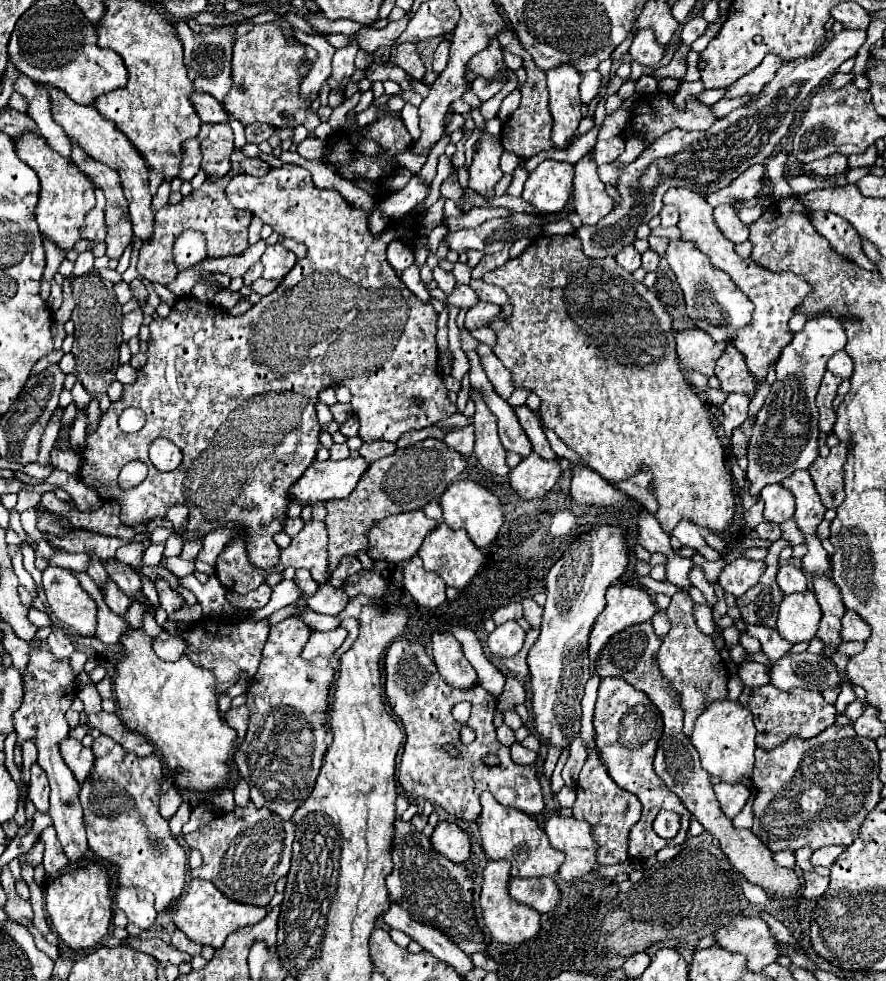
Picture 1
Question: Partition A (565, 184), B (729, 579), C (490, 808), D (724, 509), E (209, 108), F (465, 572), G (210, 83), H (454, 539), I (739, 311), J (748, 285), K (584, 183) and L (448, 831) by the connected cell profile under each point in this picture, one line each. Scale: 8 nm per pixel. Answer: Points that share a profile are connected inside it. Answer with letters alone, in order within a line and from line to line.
A
B
C
D
E
F H
G
I
J
K
L

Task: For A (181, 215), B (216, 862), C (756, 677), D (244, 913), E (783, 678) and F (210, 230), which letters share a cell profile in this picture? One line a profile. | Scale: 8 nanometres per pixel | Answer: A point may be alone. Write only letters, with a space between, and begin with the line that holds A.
A F
B
C
D
E

